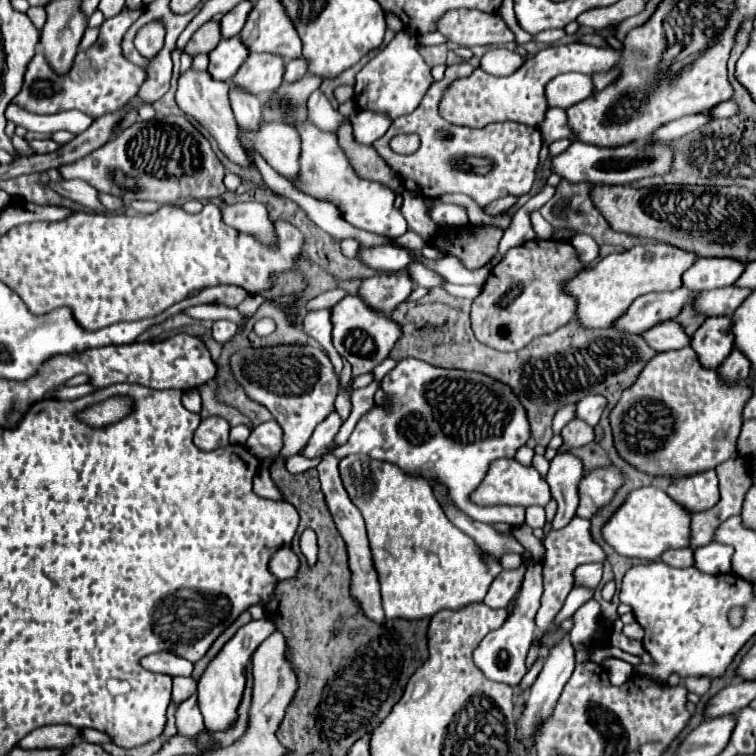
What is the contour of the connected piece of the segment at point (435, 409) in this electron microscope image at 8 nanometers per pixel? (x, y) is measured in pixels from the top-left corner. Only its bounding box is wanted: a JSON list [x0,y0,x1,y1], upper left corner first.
[334,359,528,525]

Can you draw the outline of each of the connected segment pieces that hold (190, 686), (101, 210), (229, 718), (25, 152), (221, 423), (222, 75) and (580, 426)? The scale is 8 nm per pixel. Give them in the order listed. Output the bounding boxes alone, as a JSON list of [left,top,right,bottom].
[[172,677,196,701],[50,181,108,215],[198,619,274,731],[11,134,36,157],[194,417,230,451],[208,37,248,81],[558,419,594,453]]

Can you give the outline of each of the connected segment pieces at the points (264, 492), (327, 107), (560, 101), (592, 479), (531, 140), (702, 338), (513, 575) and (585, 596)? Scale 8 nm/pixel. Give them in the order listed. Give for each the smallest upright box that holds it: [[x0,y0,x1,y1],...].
[[254,465,282,501],[308,91,348,133],[546,73,592,109],[576,469,622,519],[374,61,542,207],[690,317,732,369],[484,567,526,609],[553,587,594,626]]

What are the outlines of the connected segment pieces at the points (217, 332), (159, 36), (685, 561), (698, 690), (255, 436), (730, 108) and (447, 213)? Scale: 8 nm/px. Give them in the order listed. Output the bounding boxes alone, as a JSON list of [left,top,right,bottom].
[[212,321,238,345],[134,19,166,57],[660,549,694,567],[684,677,710,695],[245,419,282,461],[708,101,738,119],[432,203,468,225]]

